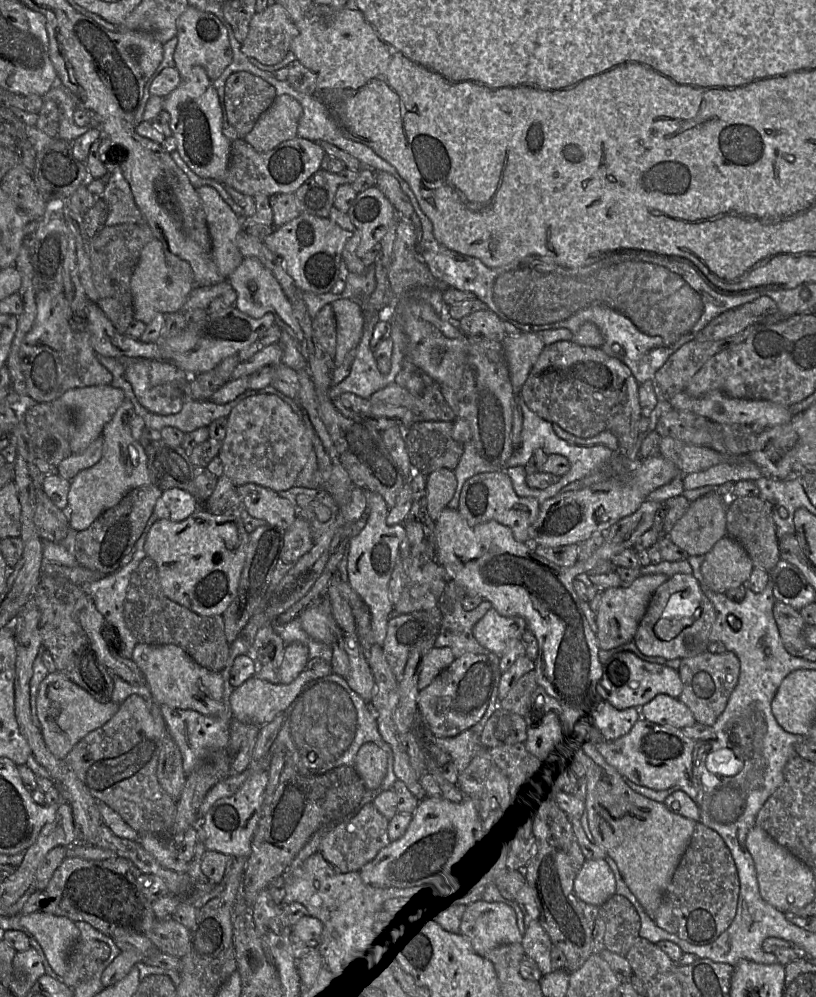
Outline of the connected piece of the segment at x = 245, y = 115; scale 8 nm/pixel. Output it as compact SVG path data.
M236 72L226 81L224 102L227 120L235 128L239 138L244 139L250 133L259 117L272 105L277 97L275 88L251 73Z

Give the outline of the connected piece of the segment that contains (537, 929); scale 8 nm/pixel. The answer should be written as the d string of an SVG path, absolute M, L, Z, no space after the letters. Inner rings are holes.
M538 920L526 927L522 940L525 955L537 964L543 976L553 971L550 957L552 945Z

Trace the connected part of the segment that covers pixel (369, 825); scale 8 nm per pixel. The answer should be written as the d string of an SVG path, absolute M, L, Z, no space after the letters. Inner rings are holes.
M368 803L355 817L328 832L322 838L318 851L335 870L341 873L359 872L391 842L388 837L388 824L389 820L372 803Z

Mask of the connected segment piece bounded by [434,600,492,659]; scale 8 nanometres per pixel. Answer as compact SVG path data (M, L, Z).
M483 600L475 609L466 611L461 601L456 601L449 609L444 609L435 648L451 648L455 659L466 653L488 654L473 636L473 626L492 608L489 601Z

